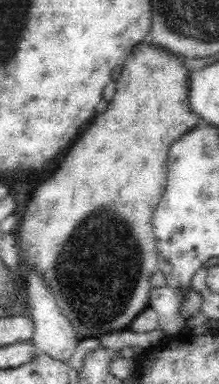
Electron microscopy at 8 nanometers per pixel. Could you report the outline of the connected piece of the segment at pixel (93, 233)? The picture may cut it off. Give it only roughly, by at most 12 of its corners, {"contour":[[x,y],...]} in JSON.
{"contour":[[181,57],[117,94],[29,196],[16,241],[78,337],[127,329],[158,268]]}

